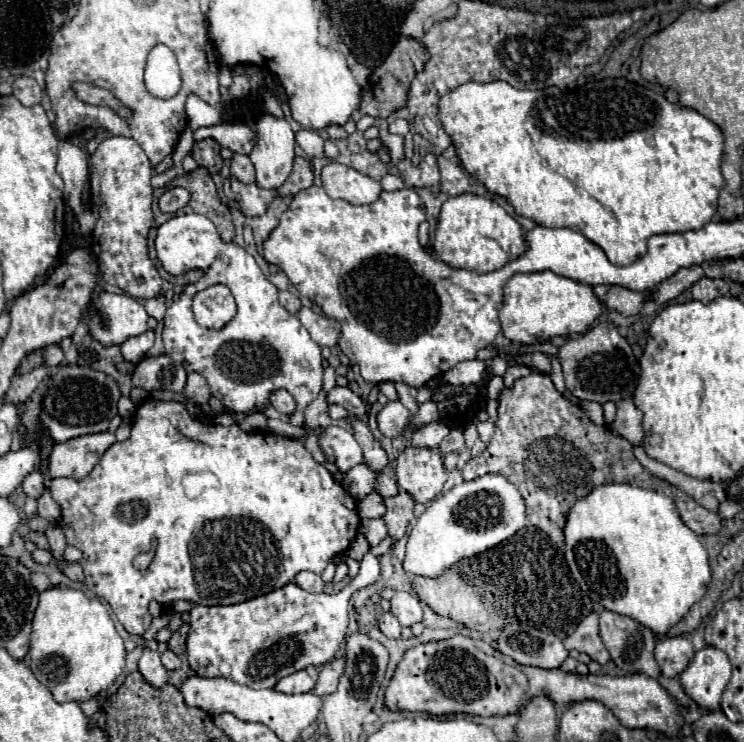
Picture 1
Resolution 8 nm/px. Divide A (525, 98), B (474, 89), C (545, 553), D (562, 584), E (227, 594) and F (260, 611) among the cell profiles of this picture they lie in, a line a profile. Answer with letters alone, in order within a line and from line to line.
A B
C D
E
F

